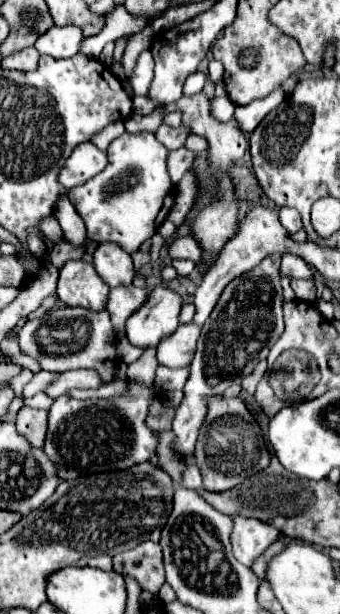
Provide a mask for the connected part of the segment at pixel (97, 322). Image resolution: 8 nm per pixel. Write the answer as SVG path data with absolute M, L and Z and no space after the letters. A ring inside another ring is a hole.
M58 307L52 313L28 321L20 329L20 349L34 357L46 371L96 369L104 383L114 379L116 369L116 335L106 309L92 311L84 307Z

